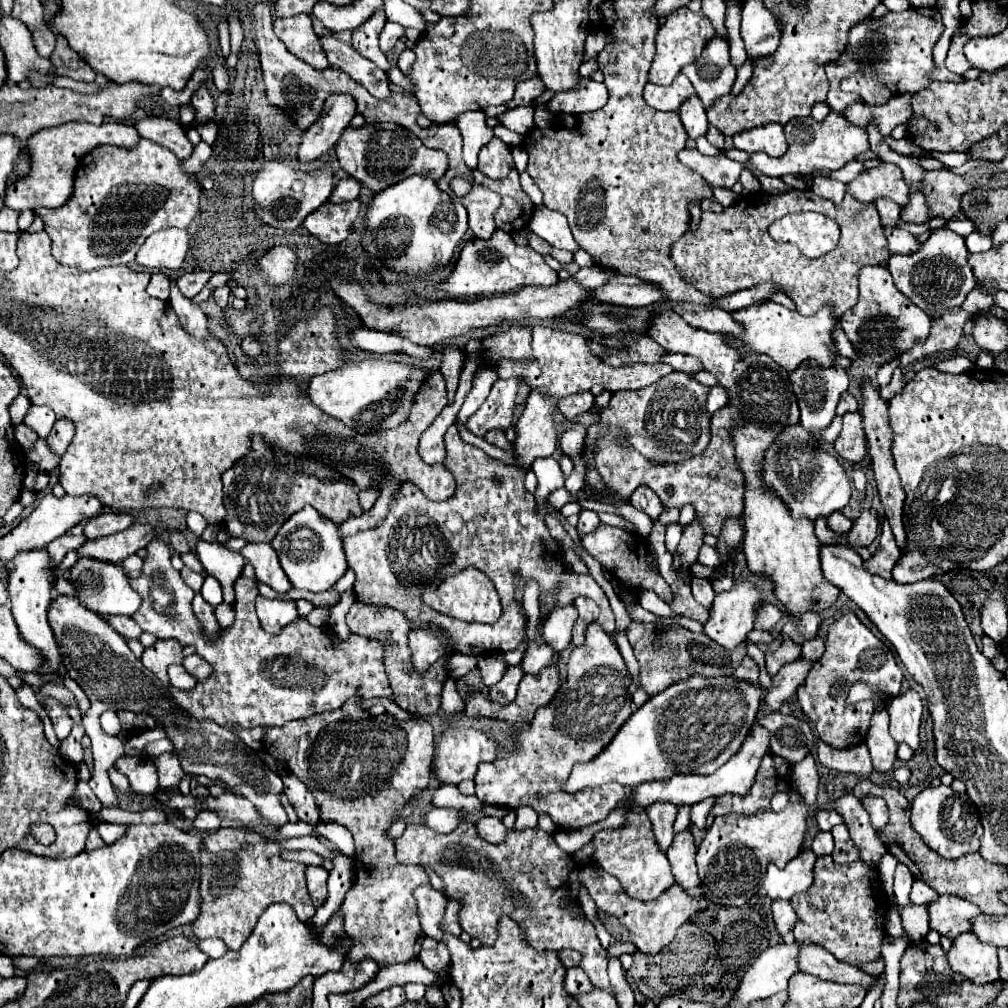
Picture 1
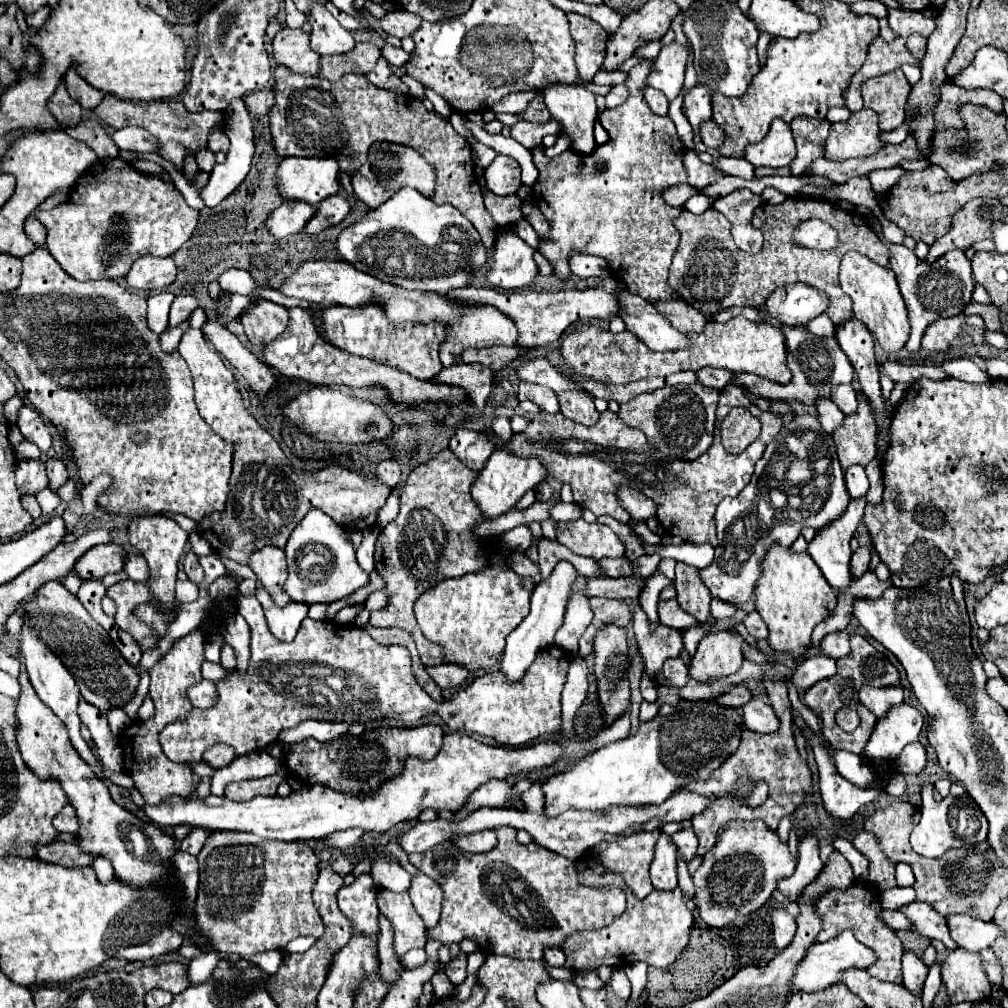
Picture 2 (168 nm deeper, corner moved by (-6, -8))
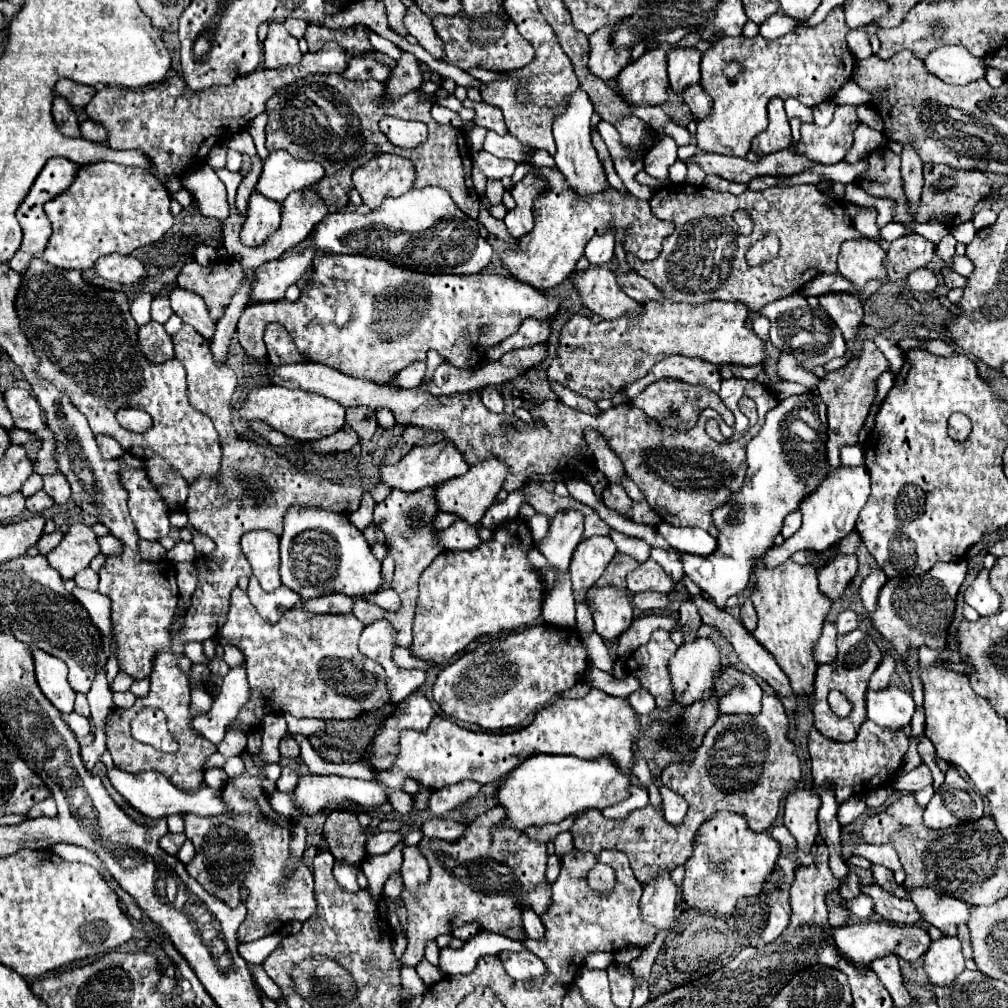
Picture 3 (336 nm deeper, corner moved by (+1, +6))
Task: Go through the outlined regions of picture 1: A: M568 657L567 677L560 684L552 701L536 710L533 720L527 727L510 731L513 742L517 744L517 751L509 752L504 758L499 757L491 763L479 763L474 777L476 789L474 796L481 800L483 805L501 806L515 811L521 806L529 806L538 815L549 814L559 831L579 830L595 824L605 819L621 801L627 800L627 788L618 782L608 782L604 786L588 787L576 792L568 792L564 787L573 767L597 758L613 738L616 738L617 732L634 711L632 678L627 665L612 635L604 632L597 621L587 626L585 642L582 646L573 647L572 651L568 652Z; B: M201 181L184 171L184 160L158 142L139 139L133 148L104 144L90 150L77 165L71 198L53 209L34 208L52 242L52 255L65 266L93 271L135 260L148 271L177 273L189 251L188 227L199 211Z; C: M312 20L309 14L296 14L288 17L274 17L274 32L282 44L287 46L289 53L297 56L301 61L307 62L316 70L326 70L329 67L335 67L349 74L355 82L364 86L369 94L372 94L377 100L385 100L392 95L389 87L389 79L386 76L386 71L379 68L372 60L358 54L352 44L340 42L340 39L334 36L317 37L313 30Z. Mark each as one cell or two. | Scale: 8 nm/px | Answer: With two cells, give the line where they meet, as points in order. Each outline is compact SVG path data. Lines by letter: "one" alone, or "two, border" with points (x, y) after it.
A: one
B: two, border (187, 229), (169, 225), (154, 232), (138, 248), (135, 259)
C: two, border (320, 37), (321, 48), (330, 66)

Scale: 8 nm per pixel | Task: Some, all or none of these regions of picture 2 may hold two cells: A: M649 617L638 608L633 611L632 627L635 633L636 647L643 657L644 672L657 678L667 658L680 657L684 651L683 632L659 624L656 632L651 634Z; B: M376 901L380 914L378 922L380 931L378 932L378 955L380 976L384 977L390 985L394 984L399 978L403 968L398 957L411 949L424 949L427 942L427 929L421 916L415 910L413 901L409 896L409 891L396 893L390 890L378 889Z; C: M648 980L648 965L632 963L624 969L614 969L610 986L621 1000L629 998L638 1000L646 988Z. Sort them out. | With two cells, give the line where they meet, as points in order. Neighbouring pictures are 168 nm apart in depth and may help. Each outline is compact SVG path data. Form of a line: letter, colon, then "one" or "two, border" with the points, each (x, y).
A: one
B: two, border (380, 913), (391, 925), (392, 948), (397, 957)
C: two, border (624, 969), (631, 987), (630, 997)

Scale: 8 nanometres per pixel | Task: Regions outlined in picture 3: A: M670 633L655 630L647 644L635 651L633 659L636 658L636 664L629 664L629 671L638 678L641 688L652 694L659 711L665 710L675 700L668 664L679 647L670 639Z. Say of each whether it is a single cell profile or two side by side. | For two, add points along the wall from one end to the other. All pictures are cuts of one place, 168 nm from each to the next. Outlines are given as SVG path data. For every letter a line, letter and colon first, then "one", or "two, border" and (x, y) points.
A: one

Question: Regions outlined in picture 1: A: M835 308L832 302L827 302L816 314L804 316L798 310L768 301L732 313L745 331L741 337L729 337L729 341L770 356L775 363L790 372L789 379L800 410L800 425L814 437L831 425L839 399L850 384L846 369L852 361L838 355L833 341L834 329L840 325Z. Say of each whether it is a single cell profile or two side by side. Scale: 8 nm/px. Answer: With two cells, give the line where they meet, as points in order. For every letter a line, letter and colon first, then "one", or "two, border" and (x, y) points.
A: two, border (838, 355), (835, 363), (829, 368), (822, 367), (811, 360), (806, 360), (790, 373)

